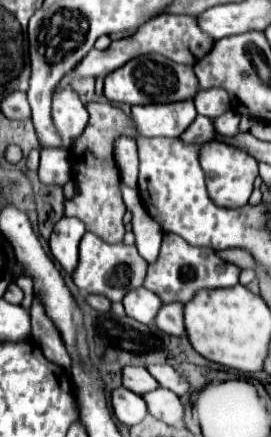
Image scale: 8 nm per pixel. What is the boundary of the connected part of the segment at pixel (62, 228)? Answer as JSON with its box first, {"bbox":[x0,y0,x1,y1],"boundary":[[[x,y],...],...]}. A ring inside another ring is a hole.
{"bbox":[48,218,84,274],"boundary":[[[62,218],[56,222],[52,238],[48,240],[52,256],[60,262],[60,266],[72,274],[78,264],[78,244],[84,236],[84,224],[76,218]]]}

